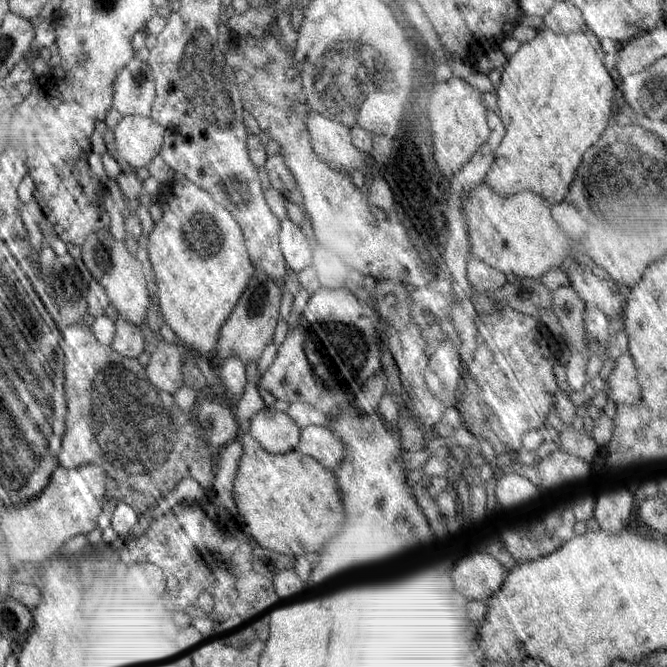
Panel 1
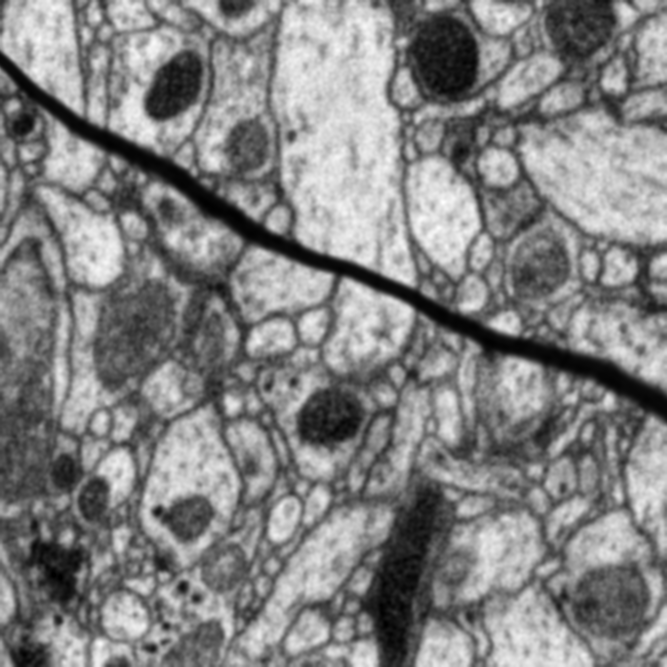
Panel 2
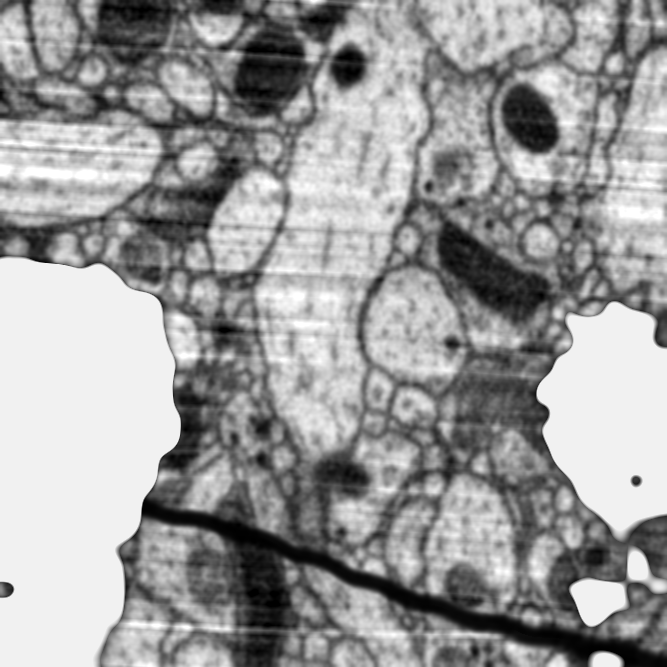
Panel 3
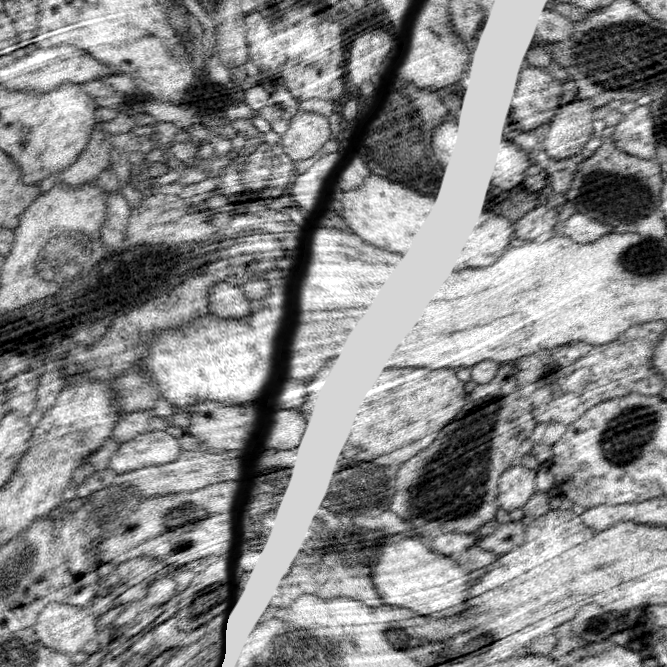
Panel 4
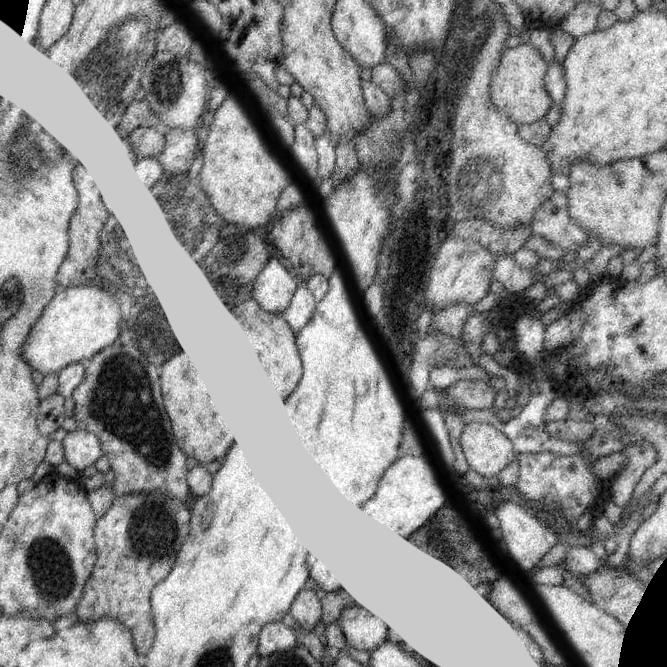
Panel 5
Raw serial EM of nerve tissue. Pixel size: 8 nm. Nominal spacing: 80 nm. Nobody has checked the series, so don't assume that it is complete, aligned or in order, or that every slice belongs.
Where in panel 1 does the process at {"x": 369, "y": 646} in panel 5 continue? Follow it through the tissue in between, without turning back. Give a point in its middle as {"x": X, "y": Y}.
{"x": 477, "y": 573}

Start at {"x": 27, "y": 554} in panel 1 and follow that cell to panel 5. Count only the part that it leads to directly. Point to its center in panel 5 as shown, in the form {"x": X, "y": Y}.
{"x": 79, "y": 322}

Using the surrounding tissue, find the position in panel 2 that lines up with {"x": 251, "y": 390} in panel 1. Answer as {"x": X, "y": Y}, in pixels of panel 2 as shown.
{"x": 250, "y": 373}

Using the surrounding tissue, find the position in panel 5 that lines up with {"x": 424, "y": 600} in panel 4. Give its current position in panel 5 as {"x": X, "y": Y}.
{"x": 36, "y": 339}

